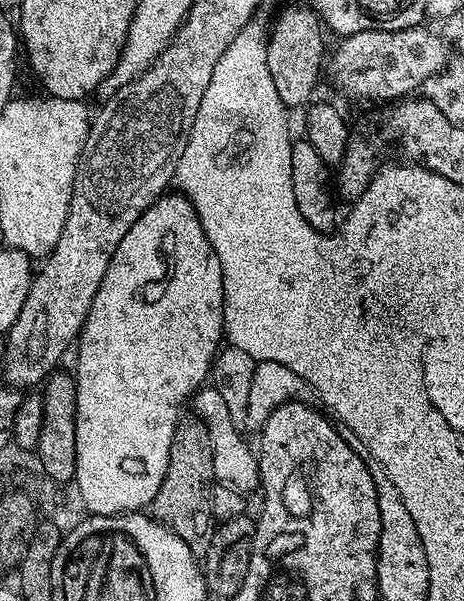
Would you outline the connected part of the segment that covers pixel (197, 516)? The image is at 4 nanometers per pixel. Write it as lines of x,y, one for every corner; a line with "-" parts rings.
198,418
180,419
175,427
173,442
169,446
169,466
165,470
165,478
161,482
161,490
151,499
149,512
160,524
166,526
170,532
177,534
181,542
189,546
189,550
195,553
196,557
202,558
207,555
207,547
211,541
210,533
213,528
213,517
209,510
209,494
211,485
215,480
213,474
213,458
211,457
211,440
205,435
205,425

